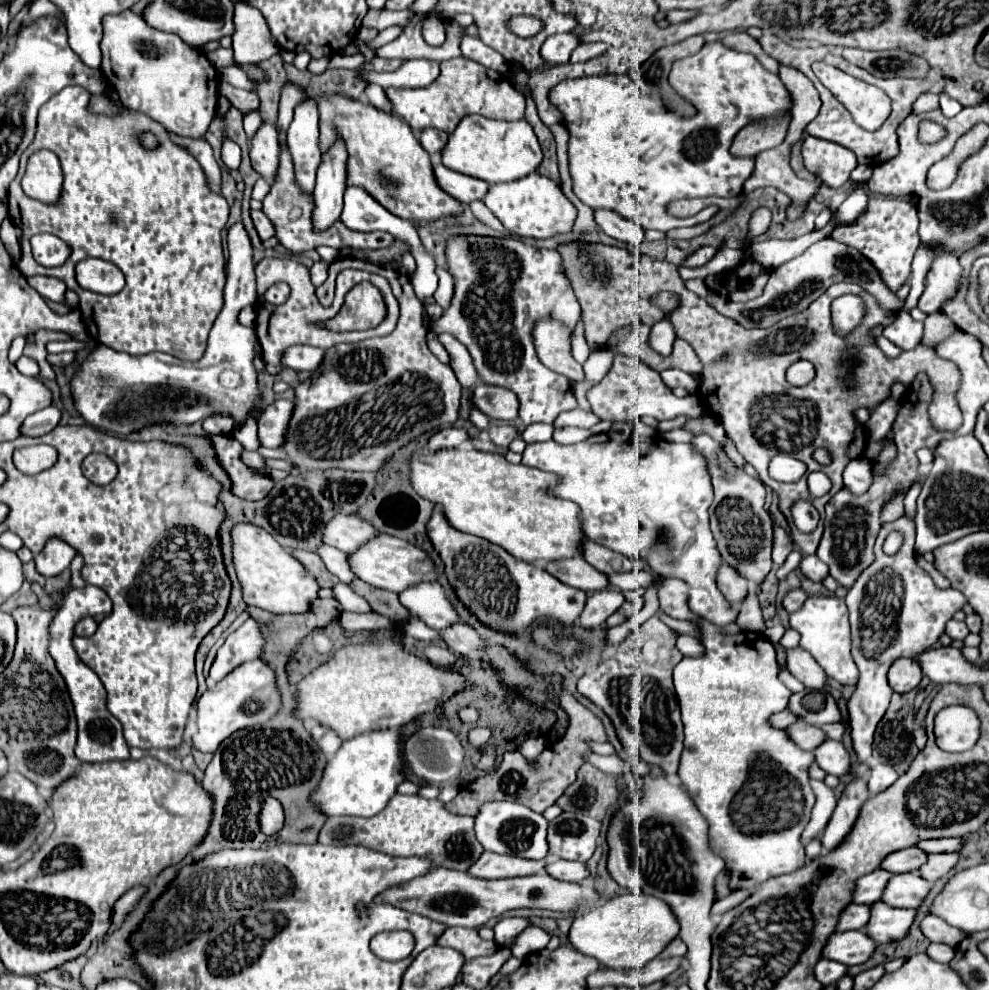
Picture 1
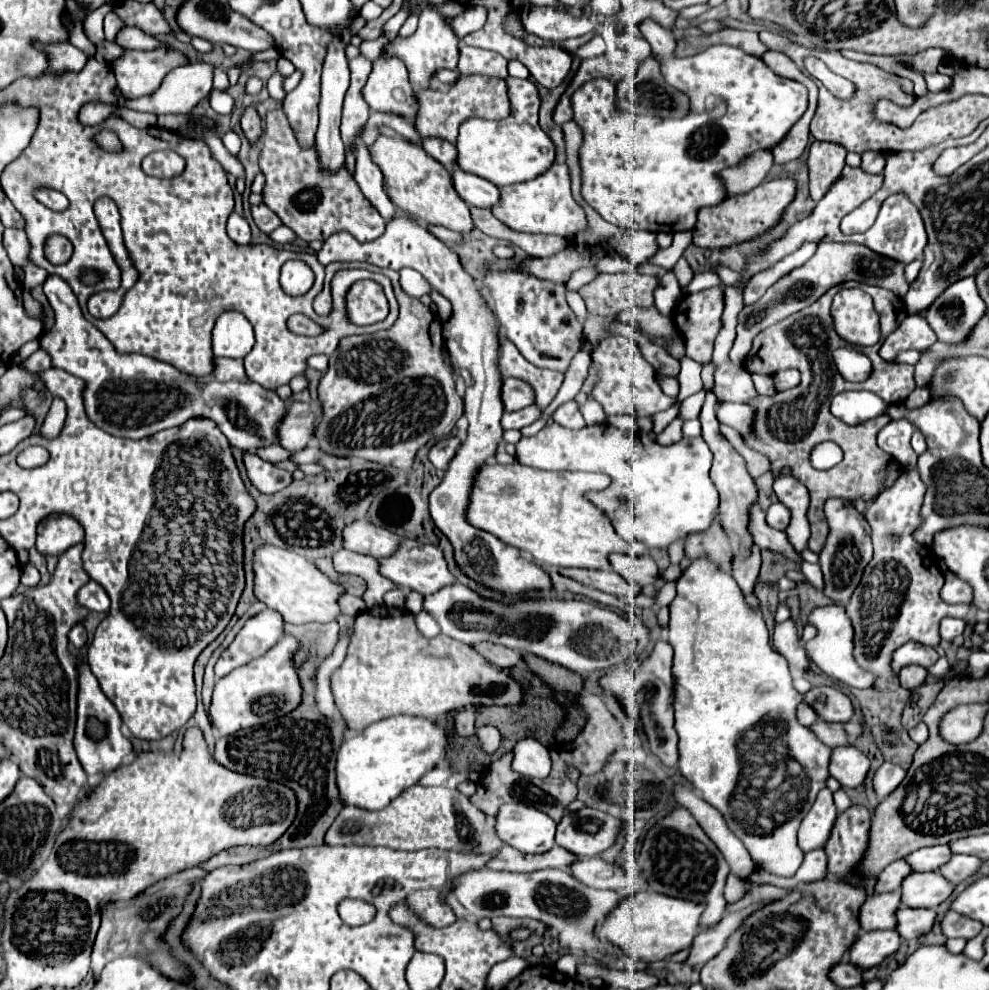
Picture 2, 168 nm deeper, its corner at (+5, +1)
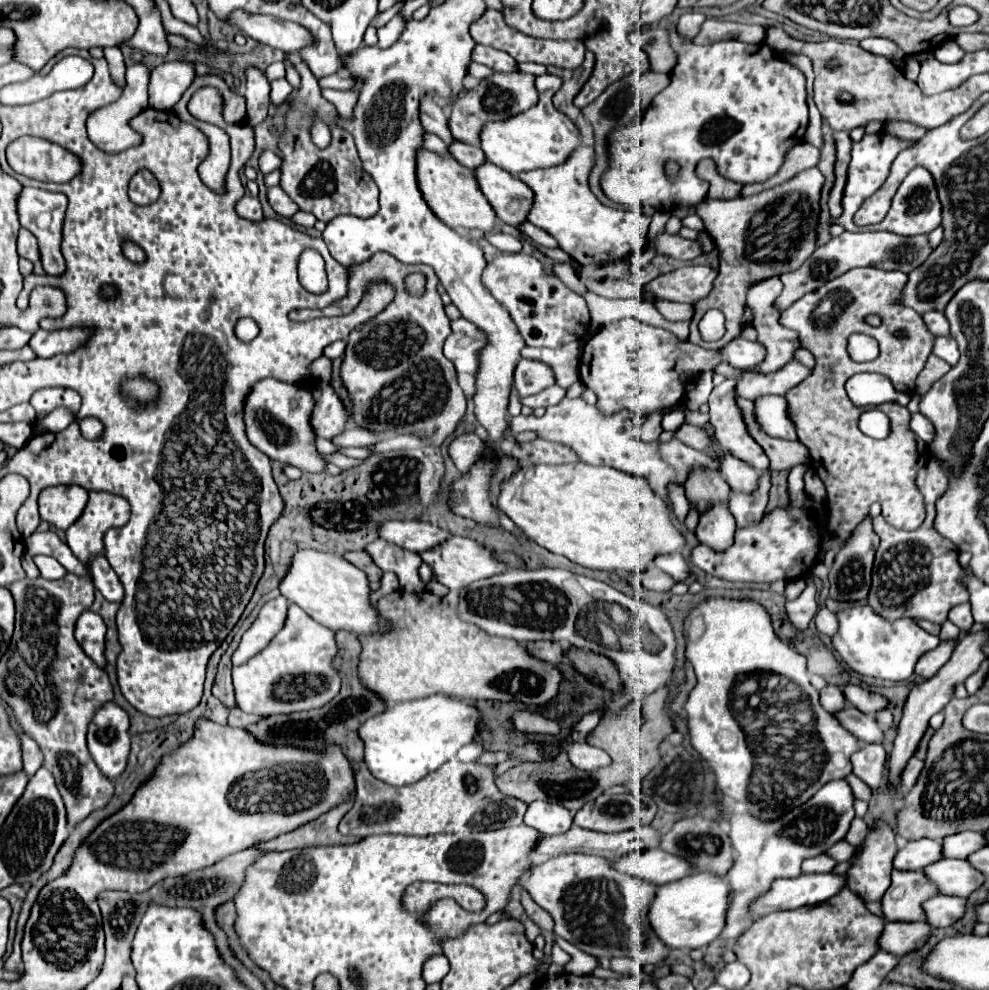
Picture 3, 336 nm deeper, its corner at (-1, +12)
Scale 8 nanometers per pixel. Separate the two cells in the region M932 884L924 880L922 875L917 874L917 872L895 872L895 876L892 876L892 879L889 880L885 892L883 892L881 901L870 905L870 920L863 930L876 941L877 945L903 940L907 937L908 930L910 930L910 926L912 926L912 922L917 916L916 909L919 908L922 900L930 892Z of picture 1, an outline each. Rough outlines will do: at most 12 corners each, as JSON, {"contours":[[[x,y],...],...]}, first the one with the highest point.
{"contours":[[[895,872],[881,901],[918,909],[932,884],[917,872]],[[879,901],[863,928],[877,945],[907,937],[916,909]]]}

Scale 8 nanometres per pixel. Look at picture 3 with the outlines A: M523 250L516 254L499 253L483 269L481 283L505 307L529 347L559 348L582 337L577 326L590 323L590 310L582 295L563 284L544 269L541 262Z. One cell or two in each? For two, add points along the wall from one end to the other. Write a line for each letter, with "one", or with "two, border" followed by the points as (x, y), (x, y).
A: one

